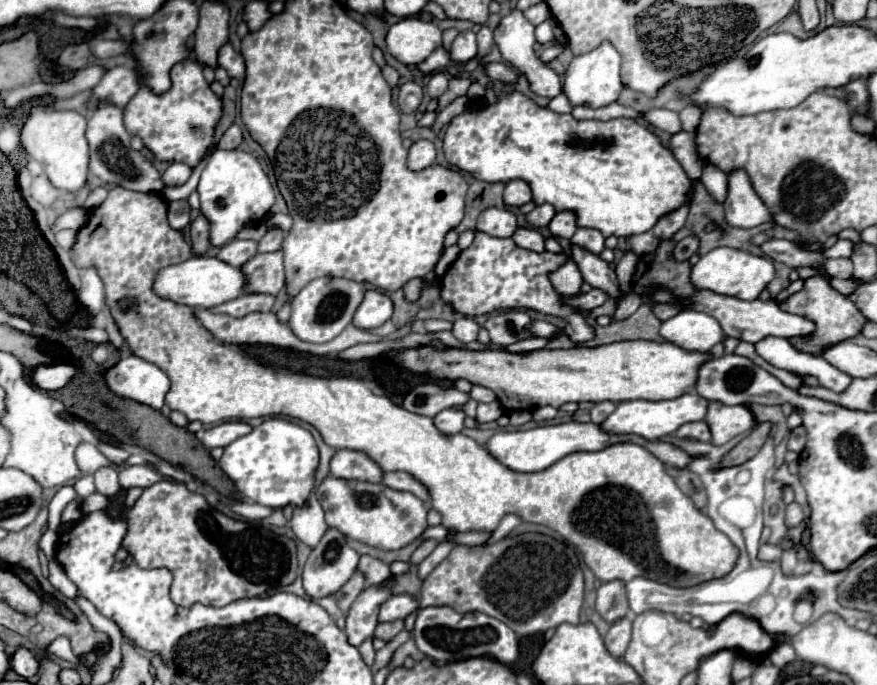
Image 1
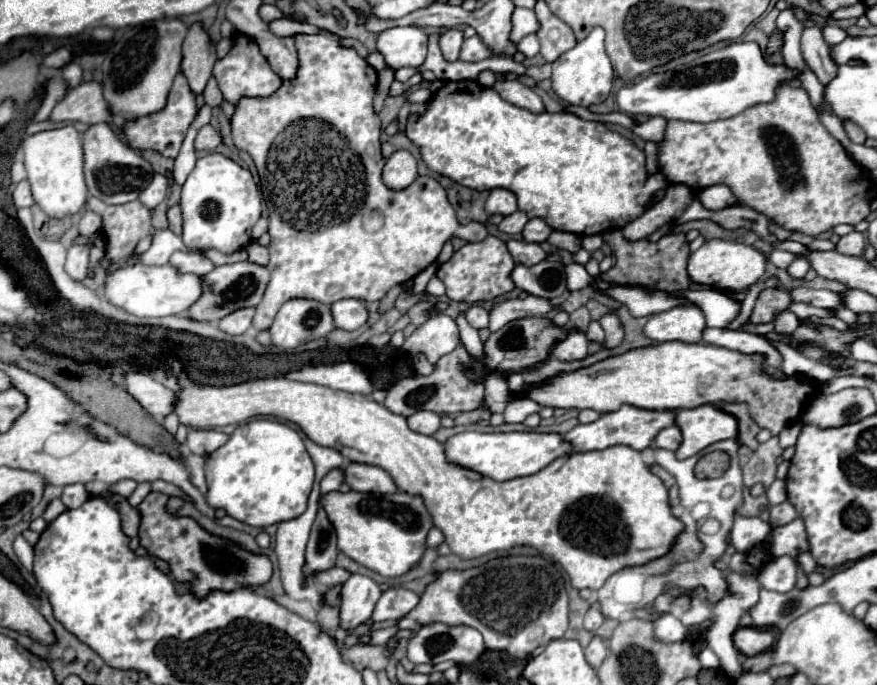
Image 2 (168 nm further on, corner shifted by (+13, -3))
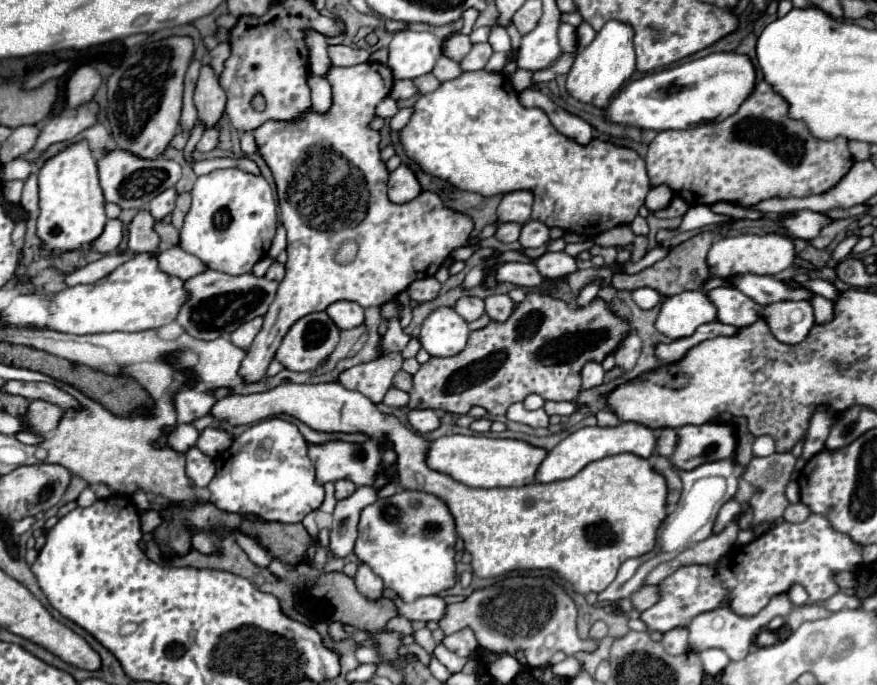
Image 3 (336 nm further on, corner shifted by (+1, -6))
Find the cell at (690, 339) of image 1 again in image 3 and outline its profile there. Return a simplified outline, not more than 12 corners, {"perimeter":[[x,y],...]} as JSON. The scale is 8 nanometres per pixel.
{"perimeter":[[703,290],[661,304],[655,328],[687,338],[717,320]]}

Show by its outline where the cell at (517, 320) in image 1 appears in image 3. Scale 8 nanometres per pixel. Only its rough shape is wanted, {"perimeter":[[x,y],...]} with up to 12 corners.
{"perimeter":[[461,298],[455,304],[459,316],[473,322],[485,314],[481,298]]}

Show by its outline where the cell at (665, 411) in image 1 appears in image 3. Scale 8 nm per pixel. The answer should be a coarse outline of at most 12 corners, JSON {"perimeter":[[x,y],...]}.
{"perimeter":[[621,422],[571,432],[543,460],[537,482],[573,478],[623,452],[649,458],[657,430]]}

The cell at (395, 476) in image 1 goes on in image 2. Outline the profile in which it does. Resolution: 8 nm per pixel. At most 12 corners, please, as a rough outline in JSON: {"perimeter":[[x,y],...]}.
{"perimeter":[[347,463],[345,481],[361,493],[395,493],[387,471]]}

